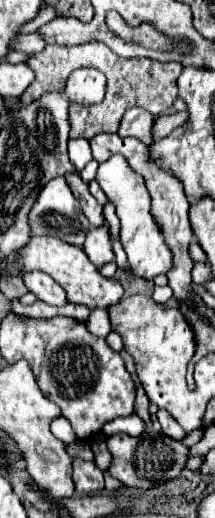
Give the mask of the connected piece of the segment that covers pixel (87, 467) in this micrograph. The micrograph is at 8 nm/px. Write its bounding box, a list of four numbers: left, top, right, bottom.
[73,461,105,493]

